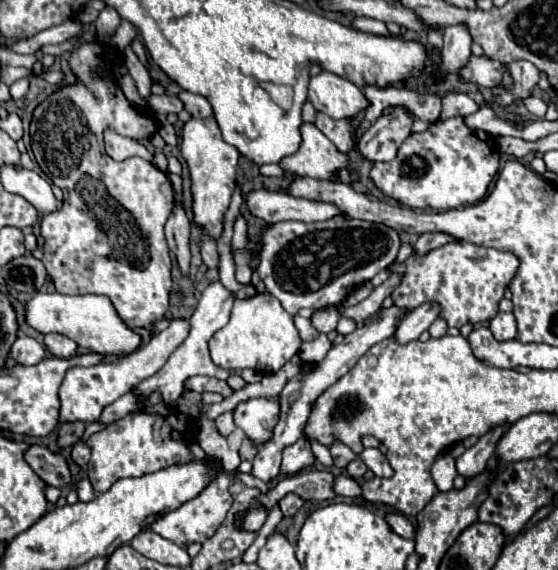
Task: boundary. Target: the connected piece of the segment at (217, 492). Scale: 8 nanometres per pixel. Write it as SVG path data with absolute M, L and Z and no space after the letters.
M220 475L218 479L214 479L196 499L184 503L182 507L178 507L176 511L170 511L162 517L156 519L156 523L148 525L146 529L158 533L160 537L180 545L180 547L186 547L190 543L202 543L206 541L208 537L212 537L216 533L216 529L220 527L220 523L224 521L230 505L232 505L232 495L228 493L228 485L230 485L230 479L226 475Z

